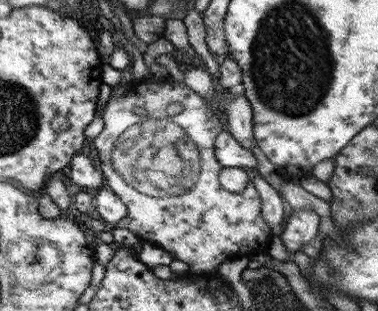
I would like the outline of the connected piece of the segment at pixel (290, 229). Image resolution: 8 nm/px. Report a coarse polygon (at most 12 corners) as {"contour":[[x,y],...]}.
{"contour":[[294,210],[277,243],[291,254],[316,243],[319,216]]}

